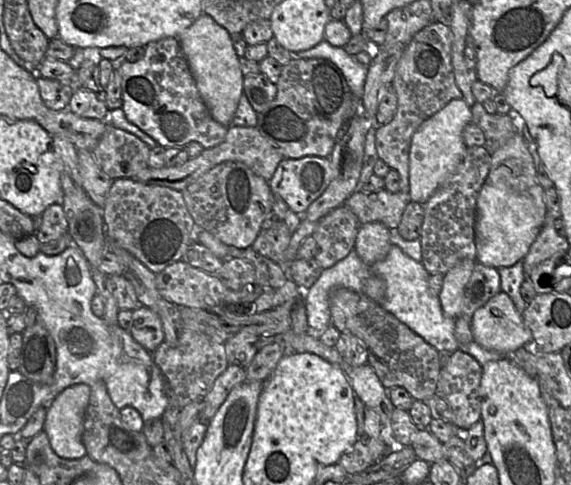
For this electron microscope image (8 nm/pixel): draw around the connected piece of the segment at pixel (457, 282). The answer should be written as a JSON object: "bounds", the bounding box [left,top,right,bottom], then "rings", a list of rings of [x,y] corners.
{"bounds":[438,260,477,319],"rings":[[[463,260],[443,275],[438,298],[445,316],[455,319],[461,314],[465,287],[477,263],[477,260]]]}

